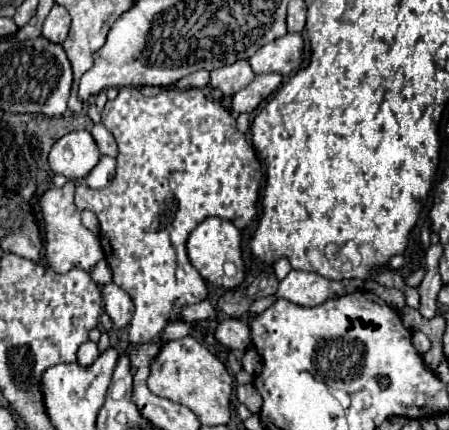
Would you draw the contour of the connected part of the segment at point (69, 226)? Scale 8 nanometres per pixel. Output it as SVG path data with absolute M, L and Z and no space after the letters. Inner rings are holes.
M67 182L63 188L49 188L39 198L39 210L45 224L45 258L55 272L69 272L71 268L91 272L91 268L103 258L99 238L81 224L81 212L73 204L73 192L75 184Z

